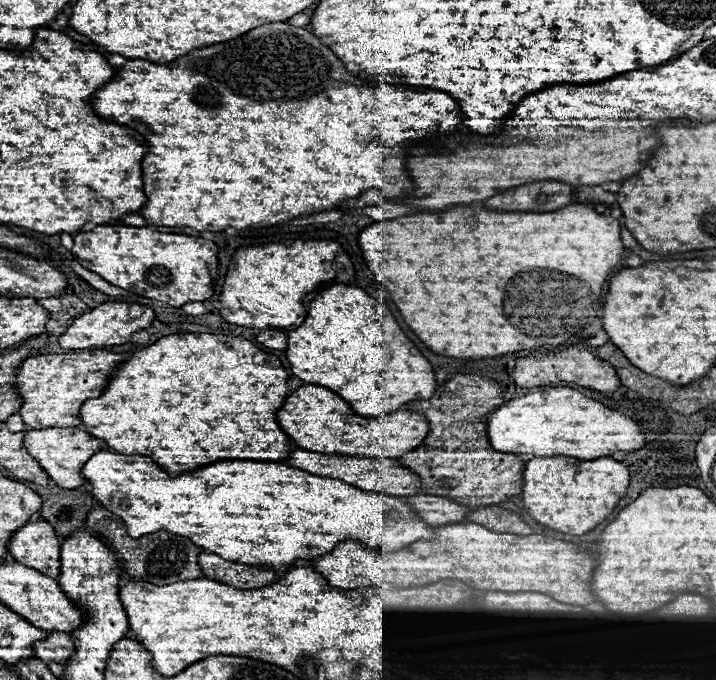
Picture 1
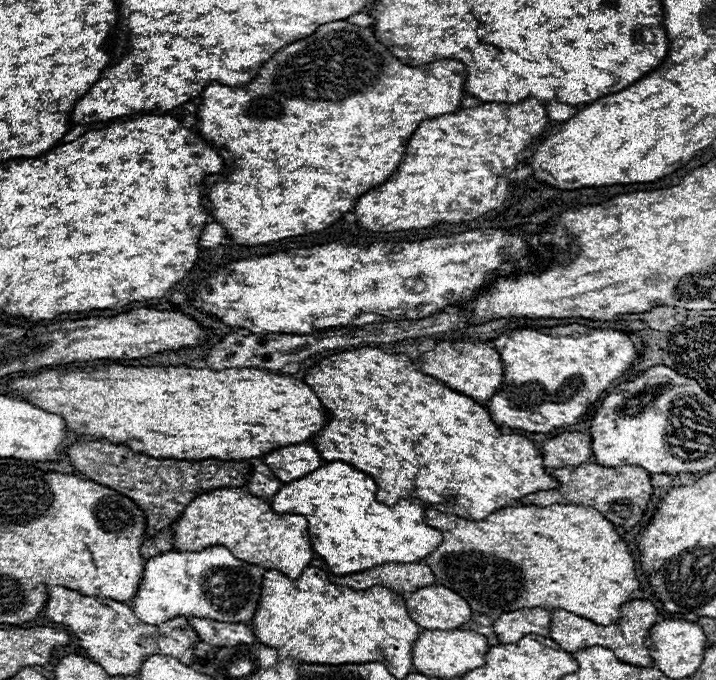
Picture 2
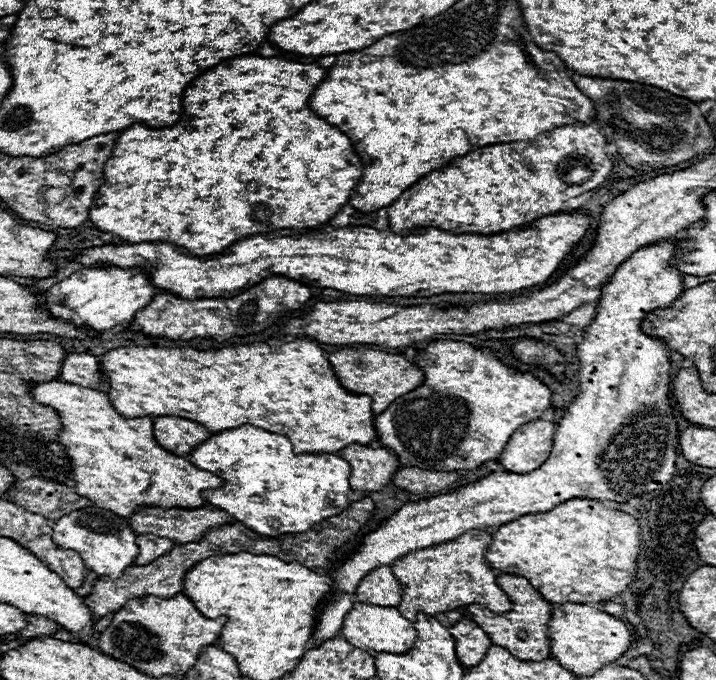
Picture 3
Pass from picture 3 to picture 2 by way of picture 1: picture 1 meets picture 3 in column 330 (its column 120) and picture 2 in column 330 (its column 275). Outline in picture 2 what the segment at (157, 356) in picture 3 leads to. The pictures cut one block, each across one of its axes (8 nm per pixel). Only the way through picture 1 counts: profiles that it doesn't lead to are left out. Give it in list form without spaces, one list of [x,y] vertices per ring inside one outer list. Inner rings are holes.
[[[371,346],[360,347],[358,350],[350,350],[350,352],[340,352],[340,354],[334,354],[334,356],[326,356],[316,366],[312,366],[304,376],[304,382],[316,392],[316,396],[322,400],[322,406],[328,412],[328,422],[310,440],[314,444],[314,448],[318,450],[320,458],[328,460],[328,462],[342,460],[342,462],[358,468],[360,472],[366,472],[368,476],[372,476],[376,486],[378,486],[376,500],[382,502],[382,504],[394,506],[400,498],[418,498],[418,500],[424,500],[426,504],[430,504],[430,506],[438,508],[440,512],[458,514],[460,518],[466,518],[466,520],[484,520],[494,510],[506,506],[508,500],[520,500],[522,496],[526,496],[530,492],[540,492],[542,488],[556,488],[558,486],[556,480],[550,474],[544,472],[540,450],[536,450],[532,440],[518,436],[518,434],[510,434],[510,436],[500,434],[500,428],[490,420],[490,414],[484,406],[480,406],[478,402],[474,402],[472,398],[468,398],[460,392],[446,390],[444,384],[440,384],[440,382],[432,380],[430,376],[422,374],[420,370],[416,370],[412,360],[406,354],[386,354],[379,348]]]

